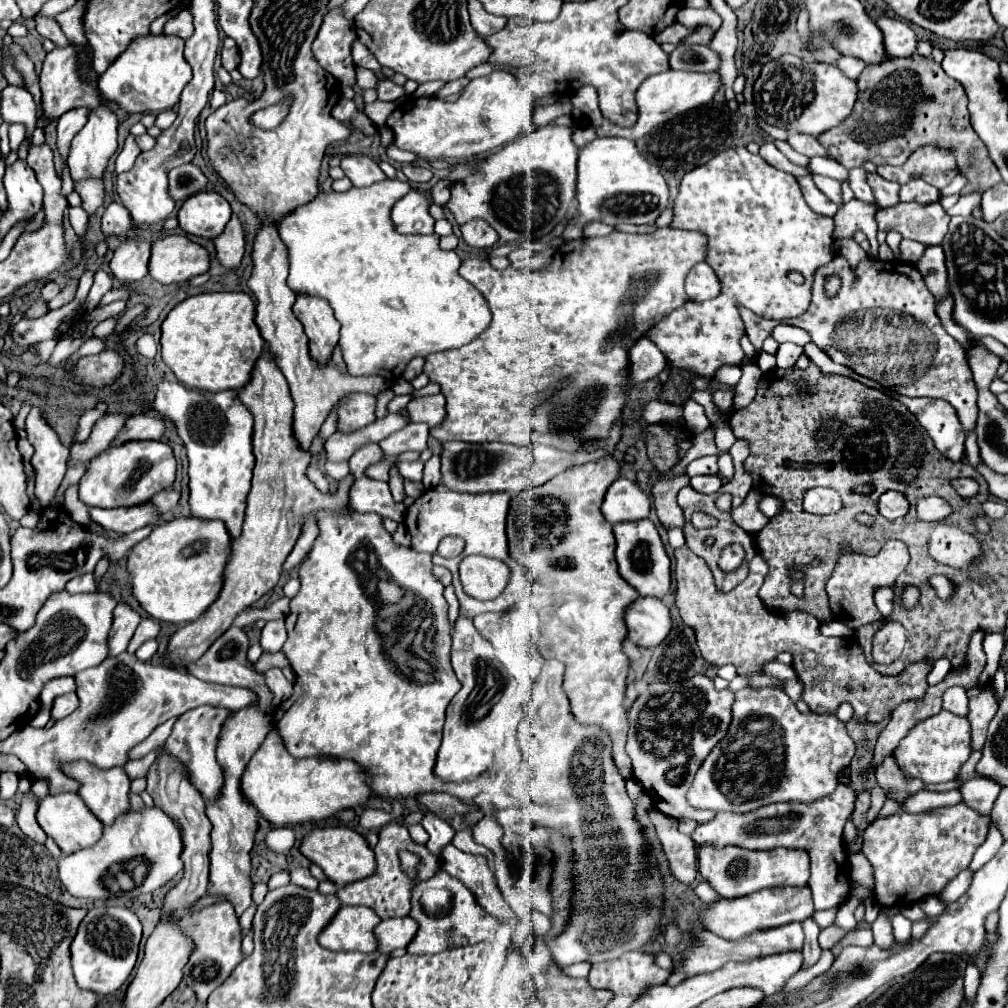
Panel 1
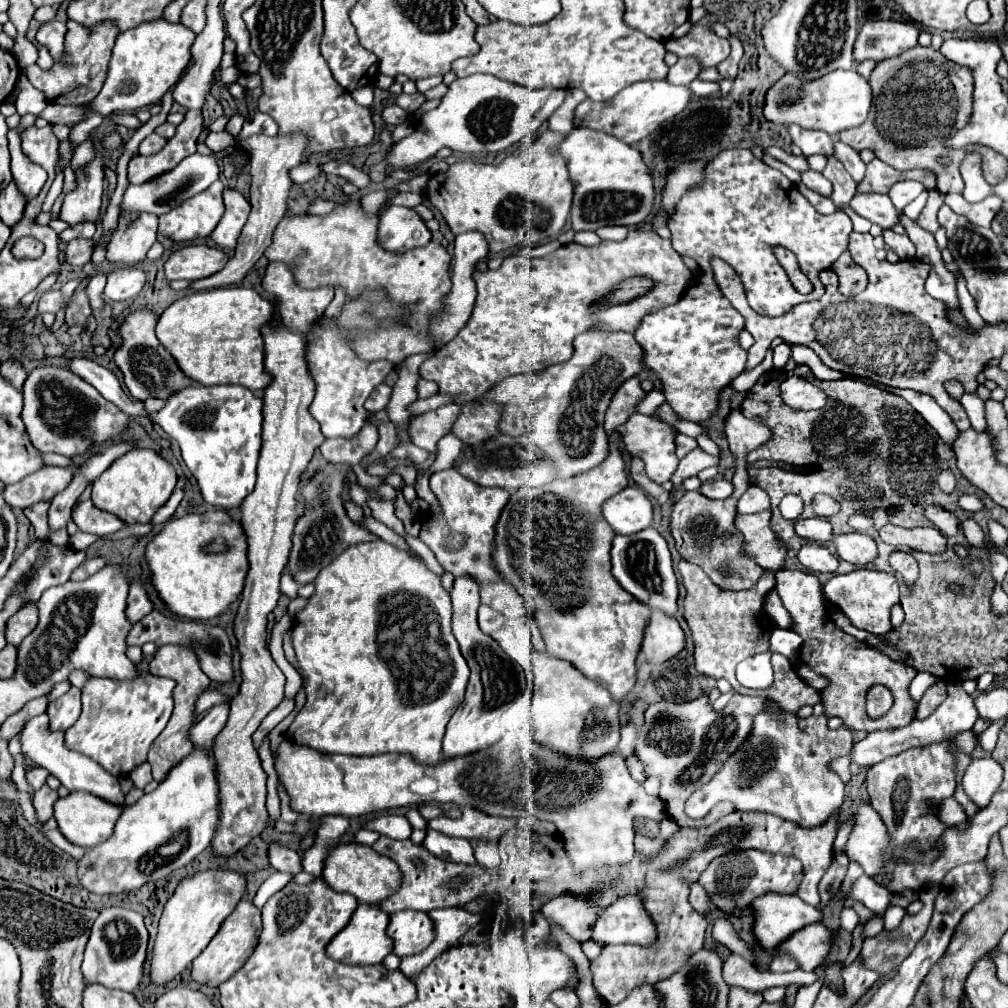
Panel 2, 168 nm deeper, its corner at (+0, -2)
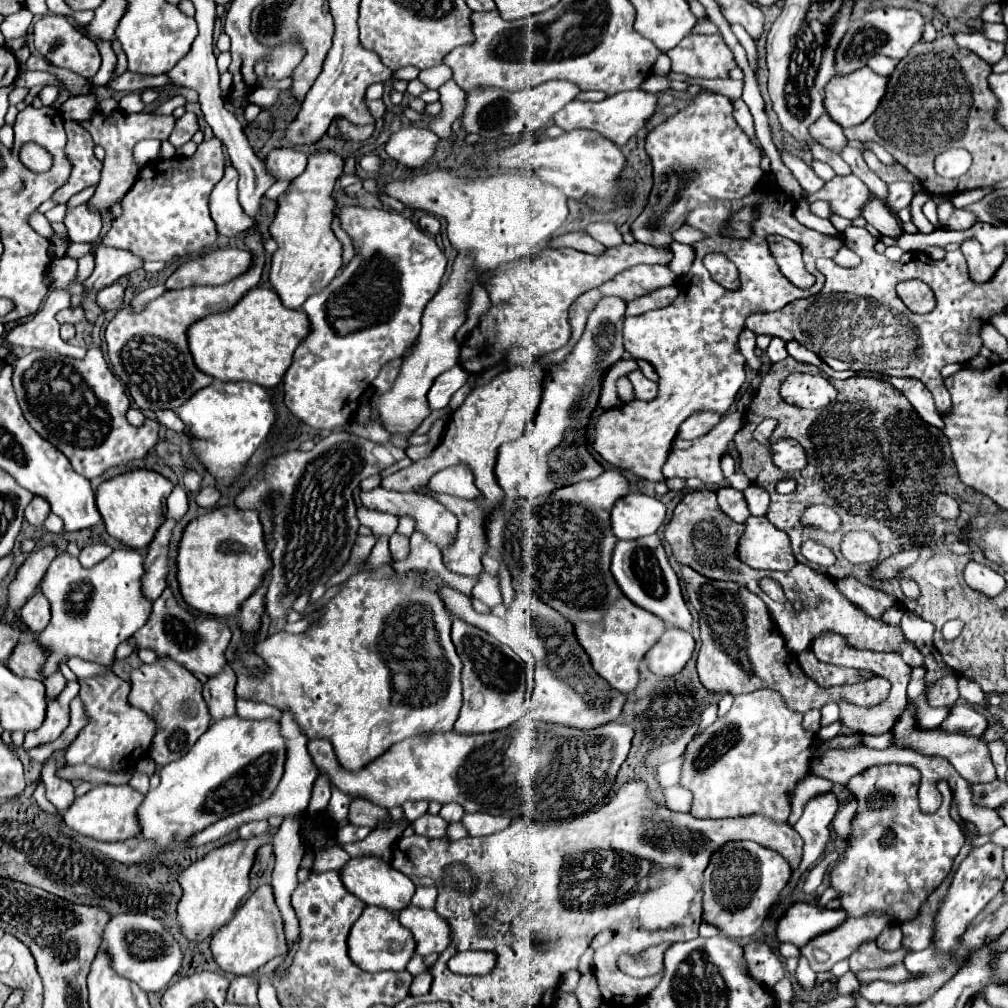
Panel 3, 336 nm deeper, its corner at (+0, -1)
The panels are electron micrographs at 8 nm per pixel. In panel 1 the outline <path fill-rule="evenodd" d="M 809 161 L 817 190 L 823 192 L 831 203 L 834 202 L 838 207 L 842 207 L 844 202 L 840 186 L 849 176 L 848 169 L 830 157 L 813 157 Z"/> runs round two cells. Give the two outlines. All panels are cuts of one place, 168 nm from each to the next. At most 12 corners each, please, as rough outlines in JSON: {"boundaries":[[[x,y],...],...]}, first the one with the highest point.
{"boundaries":[[[813,157],[809,168],[813,175],[847,180],[848,169],[830,157]],[[813,175],[817,190],[831,203],[844,205],[841,183],[822,175]]]}

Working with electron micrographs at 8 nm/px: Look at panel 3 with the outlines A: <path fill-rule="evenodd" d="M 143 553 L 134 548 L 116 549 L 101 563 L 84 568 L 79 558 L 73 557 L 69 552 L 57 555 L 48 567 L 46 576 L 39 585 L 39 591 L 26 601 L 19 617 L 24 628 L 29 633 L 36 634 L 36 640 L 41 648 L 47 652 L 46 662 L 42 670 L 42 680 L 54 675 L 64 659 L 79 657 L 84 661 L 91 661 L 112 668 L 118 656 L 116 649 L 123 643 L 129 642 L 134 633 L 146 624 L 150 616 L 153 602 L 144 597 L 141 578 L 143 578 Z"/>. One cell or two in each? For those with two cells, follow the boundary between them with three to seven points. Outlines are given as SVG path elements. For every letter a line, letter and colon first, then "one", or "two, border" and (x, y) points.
A: two, border (39, 589), (49, 603), (50, 617), (47, 624), (36, 635)

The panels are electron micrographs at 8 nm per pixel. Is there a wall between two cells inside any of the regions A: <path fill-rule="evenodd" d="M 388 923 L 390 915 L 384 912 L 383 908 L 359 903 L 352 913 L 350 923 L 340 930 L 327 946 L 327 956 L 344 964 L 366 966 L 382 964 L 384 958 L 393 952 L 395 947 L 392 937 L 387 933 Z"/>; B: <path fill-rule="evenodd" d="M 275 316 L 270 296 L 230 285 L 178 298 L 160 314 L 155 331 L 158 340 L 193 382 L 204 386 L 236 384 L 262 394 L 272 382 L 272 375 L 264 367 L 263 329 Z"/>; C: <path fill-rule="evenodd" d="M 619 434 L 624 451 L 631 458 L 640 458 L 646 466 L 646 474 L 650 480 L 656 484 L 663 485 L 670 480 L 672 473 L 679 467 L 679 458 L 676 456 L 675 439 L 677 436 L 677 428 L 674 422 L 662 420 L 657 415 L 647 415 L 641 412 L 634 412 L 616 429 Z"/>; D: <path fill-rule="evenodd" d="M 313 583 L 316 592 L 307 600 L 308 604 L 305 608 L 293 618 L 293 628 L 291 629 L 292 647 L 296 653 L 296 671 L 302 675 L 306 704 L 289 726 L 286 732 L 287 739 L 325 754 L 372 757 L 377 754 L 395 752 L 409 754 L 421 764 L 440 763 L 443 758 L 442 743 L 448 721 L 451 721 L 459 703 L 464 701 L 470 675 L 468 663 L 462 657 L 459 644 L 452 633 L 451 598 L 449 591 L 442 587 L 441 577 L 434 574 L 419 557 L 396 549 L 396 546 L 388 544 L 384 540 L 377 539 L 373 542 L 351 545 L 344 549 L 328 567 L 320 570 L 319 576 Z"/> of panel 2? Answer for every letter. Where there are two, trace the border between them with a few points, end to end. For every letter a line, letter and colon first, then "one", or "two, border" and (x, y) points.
A: one
B: one
C: one
D: one

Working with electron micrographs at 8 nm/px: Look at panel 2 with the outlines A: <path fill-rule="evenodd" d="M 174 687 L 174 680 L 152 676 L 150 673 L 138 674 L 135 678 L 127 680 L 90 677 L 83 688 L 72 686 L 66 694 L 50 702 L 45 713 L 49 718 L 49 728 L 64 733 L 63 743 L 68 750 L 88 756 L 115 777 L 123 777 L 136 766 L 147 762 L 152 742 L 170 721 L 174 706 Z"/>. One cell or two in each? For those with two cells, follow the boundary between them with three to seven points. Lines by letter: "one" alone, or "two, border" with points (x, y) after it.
A: two, border (81, 689), (80, 713), (64, 733)

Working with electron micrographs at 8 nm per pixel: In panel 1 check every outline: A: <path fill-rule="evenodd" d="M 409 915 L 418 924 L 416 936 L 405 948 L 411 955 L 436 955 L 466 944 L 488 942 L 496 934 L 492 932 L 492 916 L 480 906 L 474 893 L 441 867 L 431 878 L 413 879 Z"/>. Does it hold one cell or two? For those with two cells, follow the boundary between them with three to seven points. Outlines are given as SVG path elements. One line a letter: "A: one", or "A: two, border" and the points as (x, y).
A: one

